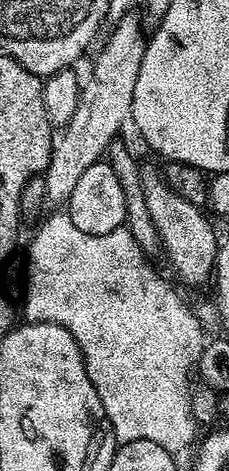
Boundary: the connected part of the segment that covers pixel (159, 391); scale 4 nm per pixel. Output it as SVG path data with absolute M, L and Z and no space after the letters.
M67 213L54 214L41 224L28 246L23 319L30 324L62 326L78 342L86 374L94 390L98 390L98 398L102 398L106 418L120 444L139 440L158 442L162 450L181 454L193 447L192 439L196 436L188 379L194 376L194 369L200 363L206 335L200 329L199 318L144 260L146 253L126 226L109 234L85 234Z

